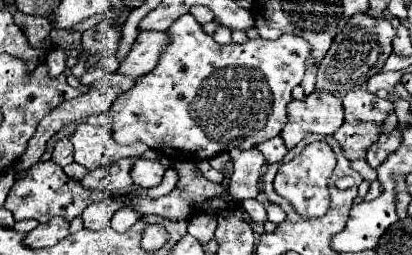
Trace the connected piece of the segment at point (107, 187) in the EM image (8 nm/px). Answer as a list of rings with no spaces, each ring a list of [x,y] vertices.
[[[116,161],[116,165],[100,167],[96,171],[90,171],[80,183],[88,189],[100,189],[100,191],[112,191],[112,193],[128,193],[136,189],[130,171],[136,161]]]

